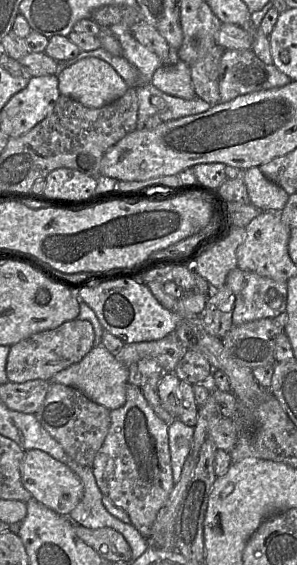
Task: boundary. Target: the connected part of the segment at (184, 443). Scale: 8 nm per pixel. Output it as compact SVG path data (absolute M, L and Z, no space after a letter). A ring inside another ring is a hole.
M176 419L168 428L171 465L175 483L180 480L182 469L191 451L194 427Z

